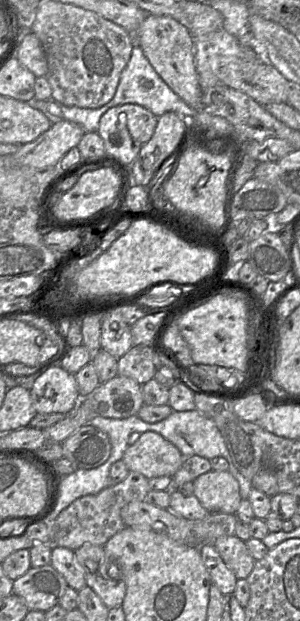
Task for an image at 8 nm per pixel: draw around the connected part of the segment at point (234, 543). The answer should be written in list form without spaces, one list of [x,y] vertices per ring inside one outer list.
[[[233,534],[218,537],[212,544],[237,579],[246,579],[249,576],[256,560],[244,540]]]

